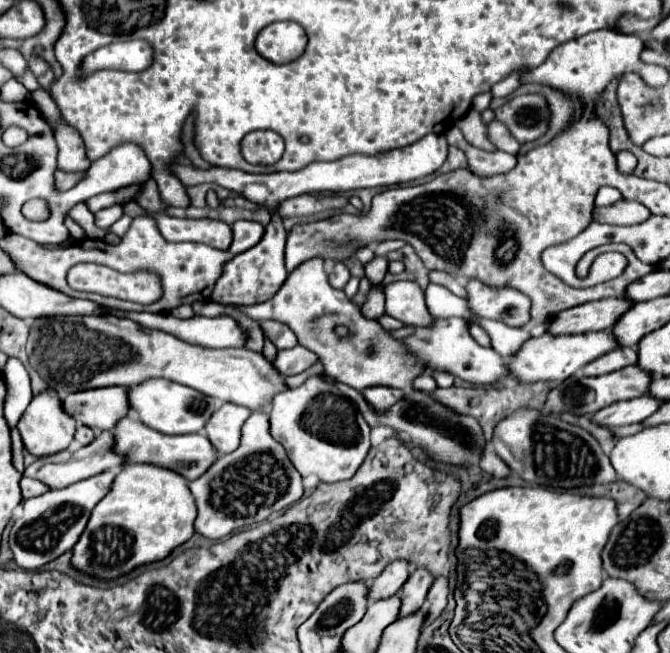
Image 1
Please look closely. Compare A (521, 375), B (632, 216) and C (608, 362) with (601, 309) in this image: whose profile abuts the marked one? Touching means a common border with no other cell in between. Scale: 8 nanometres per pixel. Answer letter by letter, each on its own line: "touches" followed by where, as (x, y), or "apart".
A: touches (579, 332)
B: apart
C: apart

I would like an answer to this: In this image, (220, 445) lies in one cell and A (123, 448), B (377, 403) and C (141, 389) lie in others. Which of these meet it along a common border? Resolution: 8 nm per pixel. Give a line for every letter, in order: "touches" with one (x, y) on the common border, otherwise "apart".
A: touches (211, 443)
B: apart
C: touches (210, 417)

